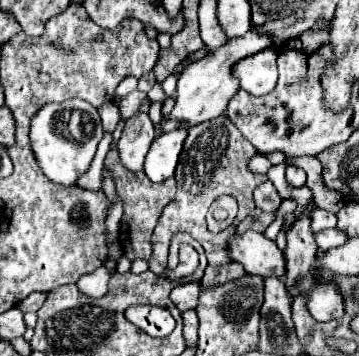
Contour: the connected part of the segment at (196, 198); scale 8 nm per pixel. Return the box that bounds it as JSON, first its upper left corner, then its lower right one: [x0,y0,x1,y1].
[149,115,267,271]

